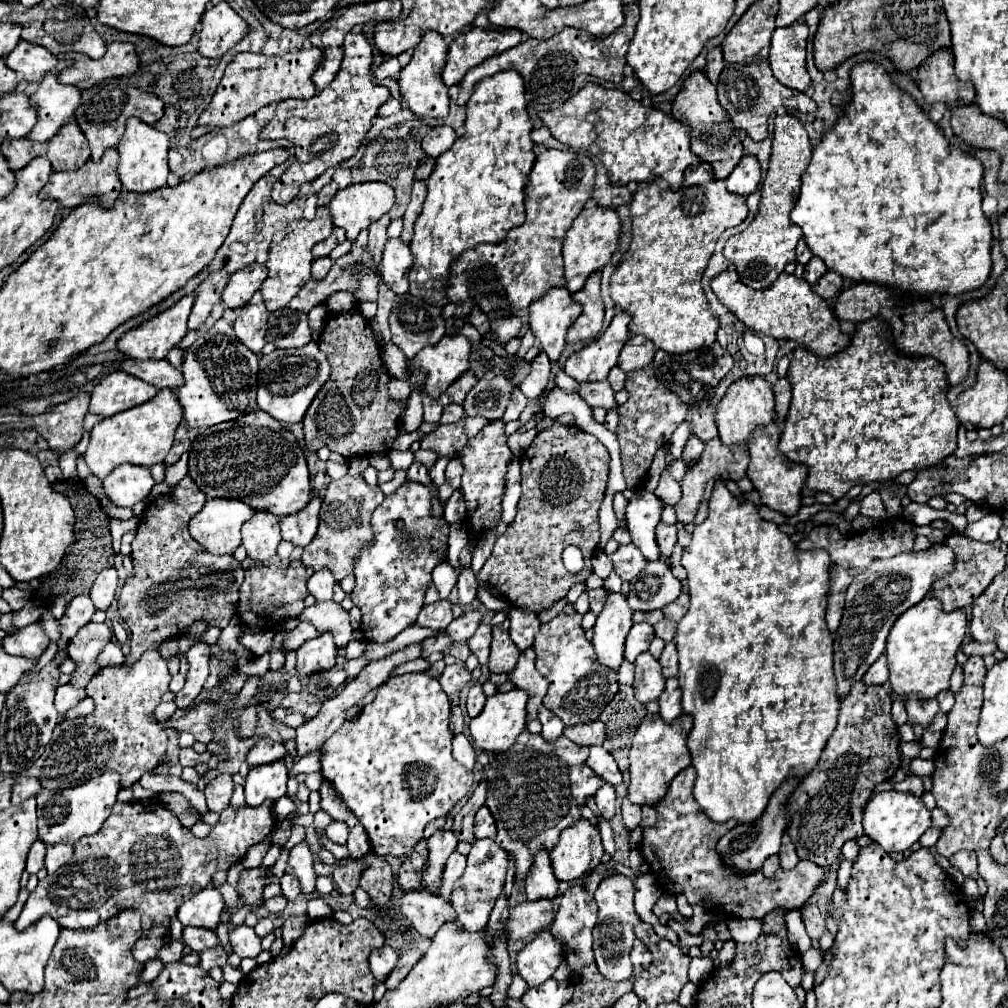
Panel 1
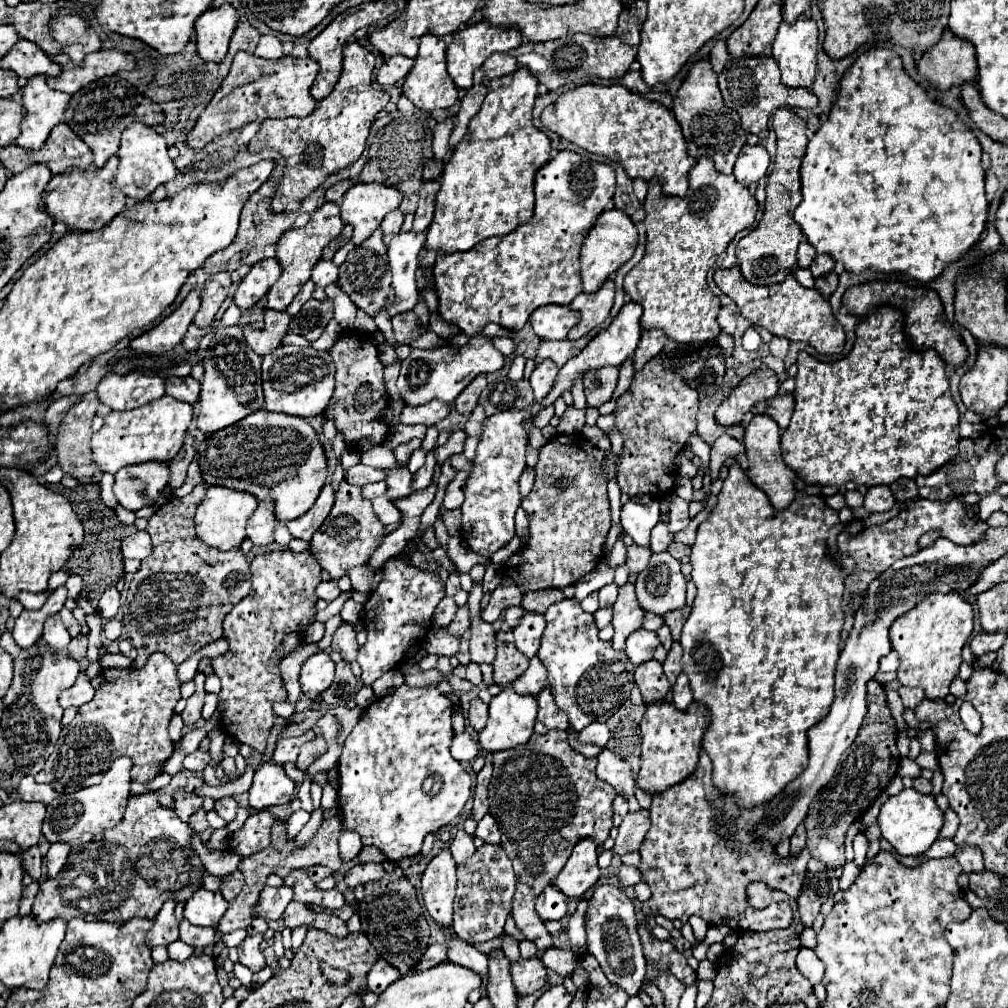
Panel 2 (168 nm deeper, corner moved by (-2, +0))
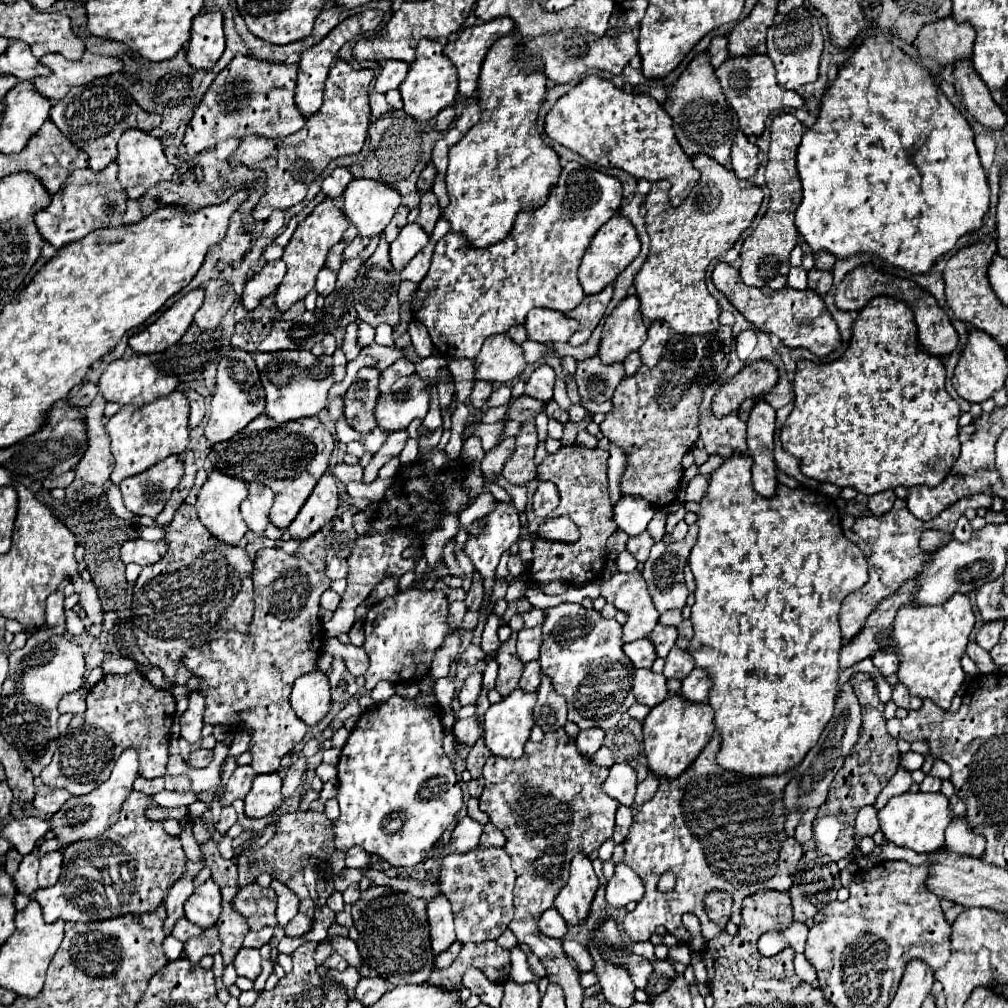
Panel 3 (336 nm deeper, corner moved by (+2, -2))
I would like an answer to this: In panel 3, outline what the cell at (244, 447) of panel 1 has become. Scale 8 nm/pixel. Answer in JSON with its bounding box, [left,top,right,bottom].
[208,414,334,528]

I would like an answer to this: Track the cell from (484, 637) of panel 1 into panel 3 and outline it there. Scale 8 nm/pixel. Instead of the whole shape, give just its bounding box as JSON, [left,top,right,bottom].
[480,614,500,658]

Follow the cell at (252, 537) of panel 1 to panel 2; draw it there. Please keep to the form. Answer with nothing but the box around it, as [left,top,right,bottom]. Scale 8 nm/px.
[246,500,274,546]

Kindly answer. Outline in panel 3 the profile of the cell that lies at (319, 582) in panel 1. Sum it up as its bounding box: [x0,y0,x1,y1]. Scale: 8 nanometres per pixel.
[320,590,340,610]

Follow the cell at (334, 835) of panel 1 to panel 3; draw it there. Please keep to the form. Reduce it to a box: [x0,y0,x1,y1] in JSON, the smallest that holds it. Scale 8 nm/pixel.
[346,846,370,868]

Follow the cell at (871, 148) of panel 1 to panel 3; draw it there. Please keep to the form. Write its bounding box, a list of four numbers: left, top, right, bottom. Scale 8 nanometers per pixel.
[796,36,990,274]

